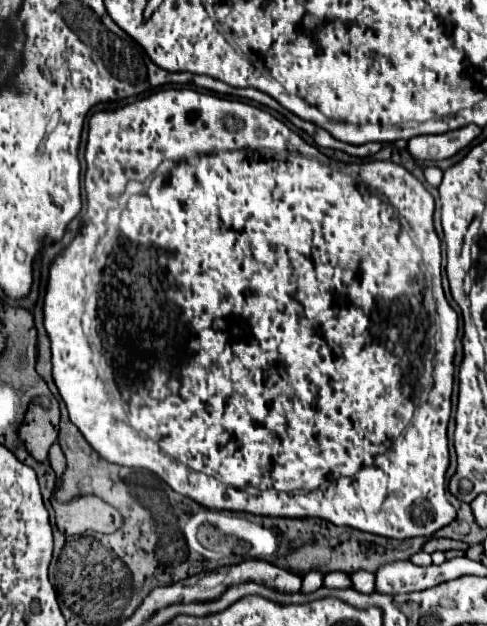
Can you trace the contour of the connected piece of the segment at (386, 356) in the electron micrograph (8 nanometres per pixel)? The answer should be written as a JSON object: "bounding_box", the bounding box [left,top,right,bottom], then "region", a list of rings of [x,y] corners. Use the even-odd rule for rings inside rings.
{"bounding_box":[45,88,457,540],"region":[[[191,88],[163,90],[113,112],[95,112],[89,120],[85,152],[87,214],[83,216],[81,232],[73,244],[53,262],[45,294],[45,328],[51,338],[53,378],[67,404],[71,422],[101,458],[151,470],[175,492],[197,500],[205,508],[243,510],[261,516],[287,518],[317,516],[337,526],[351,526],[399,540],[433,536],[433,532],[441,530],[455,518],[455,510],[445,496],[445,472],[449,466],[447,422],[451,414],[453,356],[457,340],[457,314],[449,306],[442,287],[441,242],[433,228],[433,196],[399,164],[353,164],[353,178],[329,168],[329,160],[317,160],[325,158],[319,154],[317,147],[305,142],[267,110]],[[159,160],[173,160],[177,166],[169,176],[157,176],[145,194],[129,198],[127,210],[121,216],[121,232],[125,232],[129,240],[123,236],[121,244],[109,254],[107,261],[94,261],[97,242],[107,232],[107,212],[117,208],[117,198],[125,192],[127,182],[135,180],[139,172],[145,170],[143,164],[157,164]],[[407,426],[409,440],[403,440],[399,436]]]}

